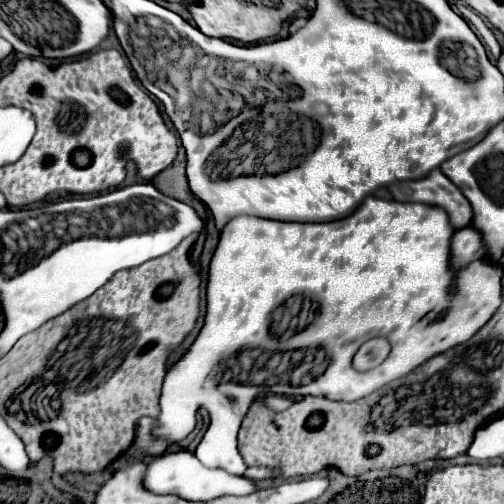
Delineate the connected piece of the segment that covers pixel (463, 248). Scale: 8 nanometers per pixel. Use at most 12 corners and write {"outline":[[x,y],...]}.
{"outline":[[473,226],[455,232],[451,258],[457,268],[487,256],[487,246]]}

